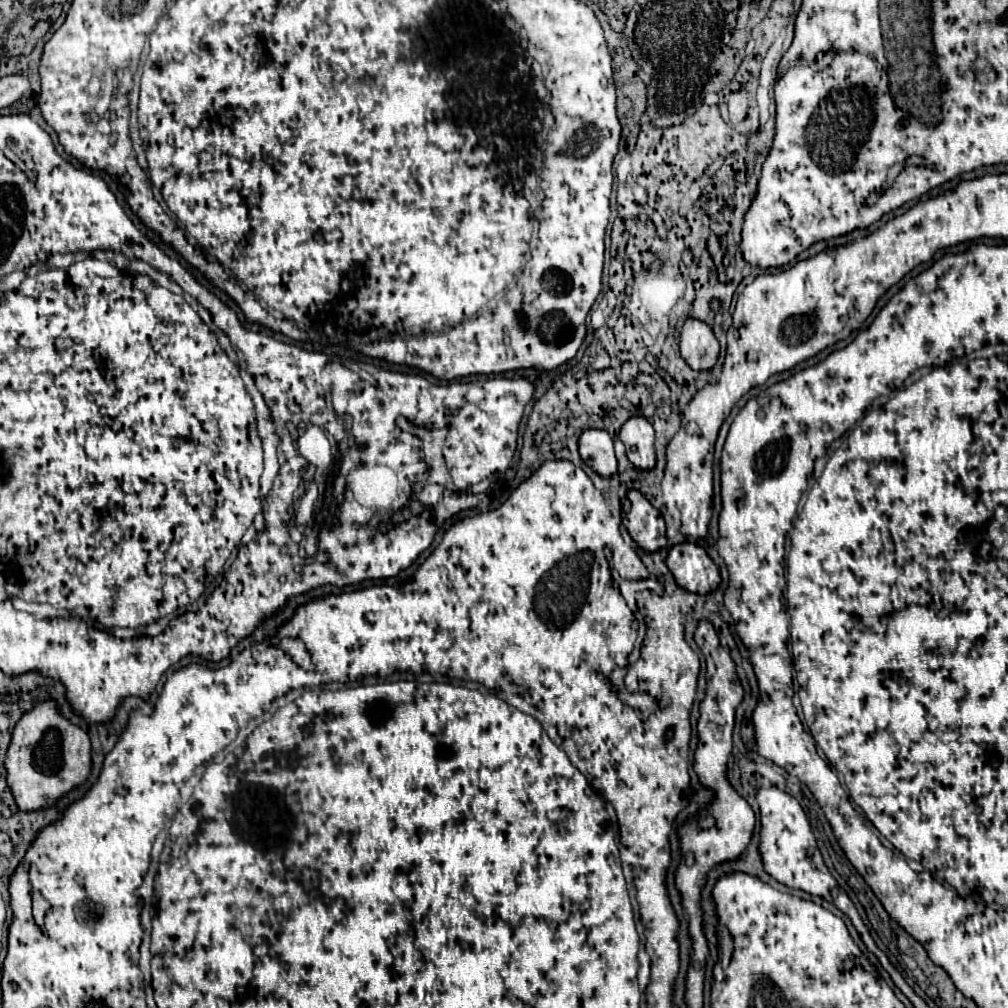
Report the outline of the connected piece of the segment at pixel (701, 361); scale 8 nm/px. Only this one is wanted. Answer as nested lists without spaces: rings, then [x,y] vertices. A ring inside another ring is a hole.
[[[686,319],[682,325],[682,333],[678,339],[680,353],[684,361],[694,369],[694,371],[704,371],[712,369],[718,359],[718,339],[712,331],[712,327],[700,319]]]

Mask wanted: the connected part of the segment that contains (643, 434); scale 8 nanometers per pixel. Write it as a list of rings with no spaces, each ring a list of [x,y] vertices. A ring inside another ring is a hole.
[[[632,417],[620,429],[620,441],[626,447],[628,461],[642,471],[650,471],[656,465],[654,453],[654,429],[646,417]]]

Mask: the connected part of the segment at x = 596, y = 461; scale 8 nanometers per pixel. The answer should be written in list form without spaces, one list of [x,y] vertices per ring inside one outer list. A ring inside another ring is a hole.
[[[588,429],[580,435],[580,457],[582,461],[600,477],[608,479],[616,473],[616,457],[614,457],[614,443],[606,431]]]

